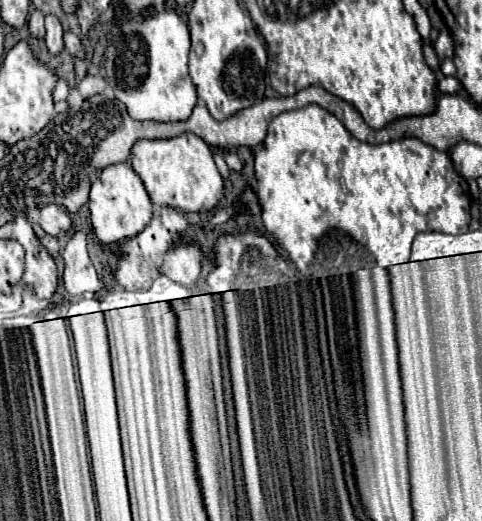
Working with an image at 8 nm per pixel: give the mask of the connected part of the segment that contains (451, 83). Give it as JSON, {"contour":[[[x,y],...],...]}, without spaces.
{"contour":[[[446,76],[438,82],[438,88],[444,92],[444,94],[456,94],[456,92],[462,92],[462,84],[456,76]]]}

